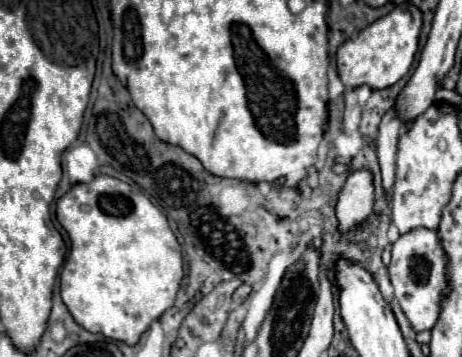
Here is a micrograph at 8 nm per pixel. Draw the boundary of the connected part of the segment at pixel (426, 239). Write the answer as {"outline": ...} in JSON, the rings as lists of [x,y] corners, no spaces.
{"outline":[[[414,229],[406,235],[400,235],[396,243],[392,243],[392,261],[388,265],[390,281],[394,285],[394,293],[400,301],[400,307],[410,321],[412,329],[426,331],[432,329],[438,319],[438,303],[442,295],[446,295],[446,255],[442,255],[442,245],[438,243],[436,231],[430,229]]]}

